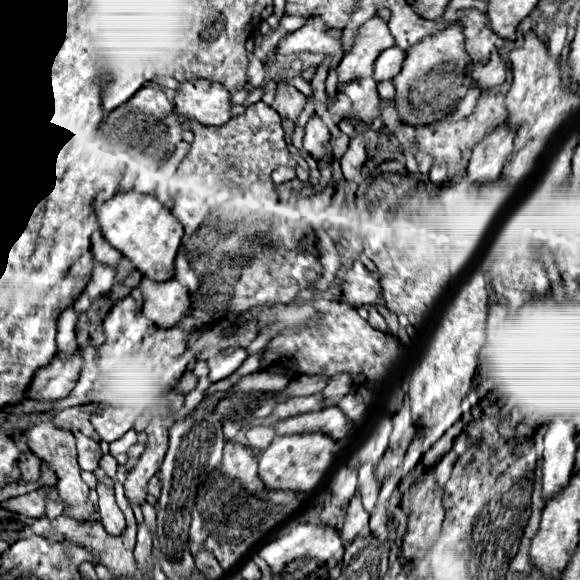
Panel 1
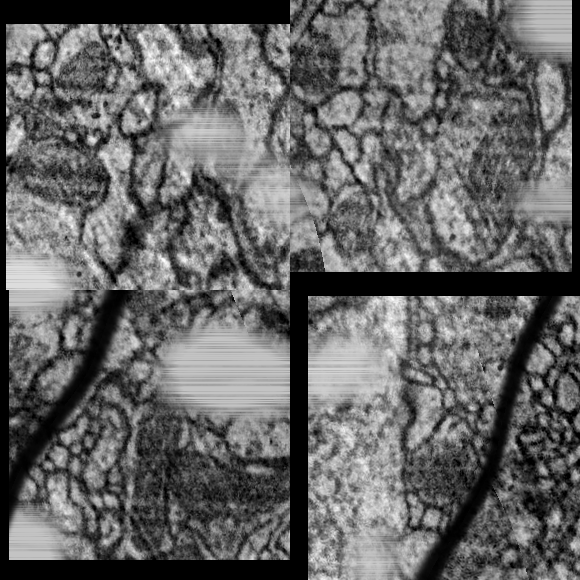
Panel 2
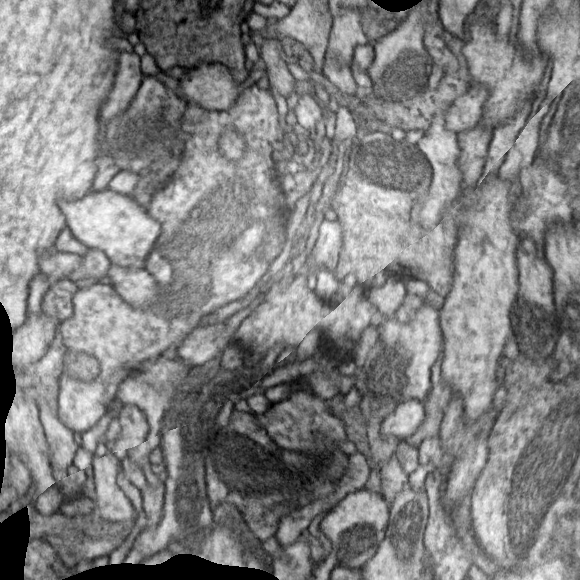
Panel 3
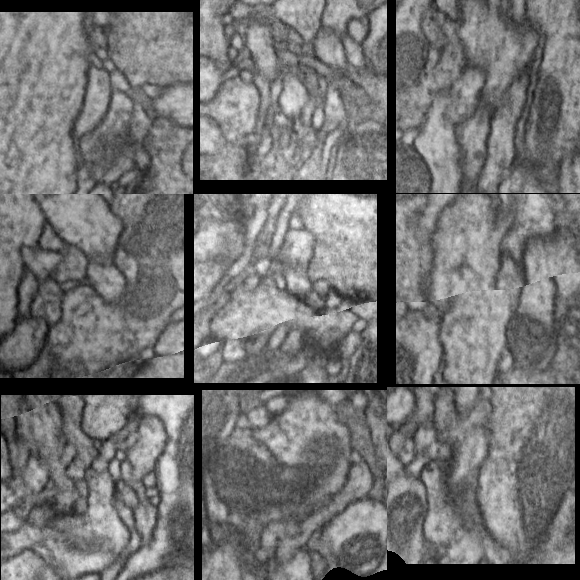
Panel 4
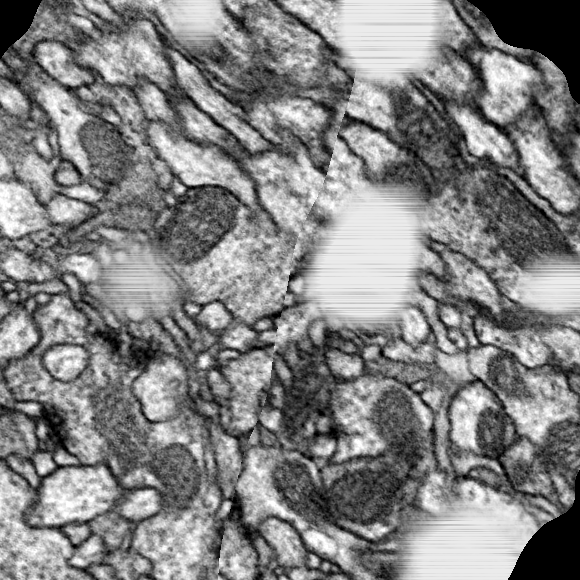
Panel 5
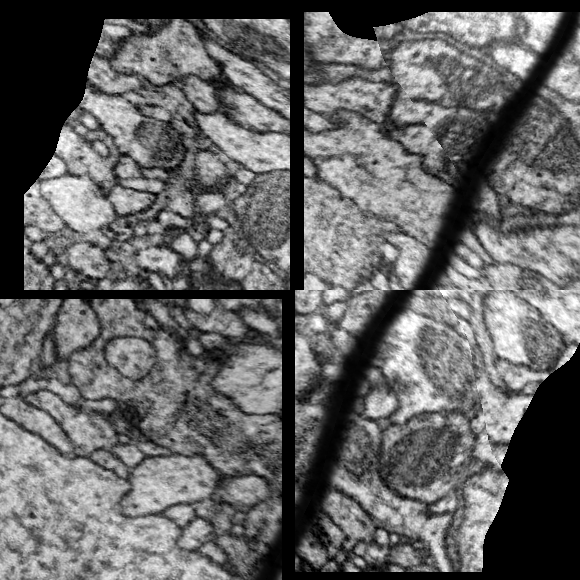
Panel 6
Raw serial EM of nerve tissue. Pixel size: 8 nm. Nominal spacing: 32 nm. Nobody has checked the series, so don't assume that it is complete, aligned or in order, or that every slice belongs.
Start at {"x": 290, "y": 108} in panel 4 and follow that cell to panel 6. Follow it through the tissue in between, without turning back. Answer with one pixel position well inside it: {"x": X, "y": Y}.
{"x": 167, "y": 260}

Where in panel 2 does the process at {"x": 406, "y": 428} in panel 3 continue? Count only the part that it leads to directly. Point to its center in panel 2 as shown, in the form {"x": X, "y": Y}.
{"x": 336, "y": 115}

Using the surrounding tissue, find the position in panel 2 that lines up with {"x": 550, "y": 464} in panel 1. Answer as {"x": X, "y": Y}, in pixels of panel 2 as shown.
{"x": 545, "y": 107}

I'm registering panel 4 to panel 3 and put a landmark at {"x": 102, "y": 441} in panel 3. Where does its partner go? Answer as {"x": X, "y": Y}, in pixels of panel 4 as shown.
{"x": 122, "y": 448}

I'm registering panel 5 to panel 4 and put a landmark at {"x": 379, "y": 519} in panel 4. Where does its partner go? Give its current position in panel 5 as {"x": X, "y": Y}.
{"x": 475, "y": 399}

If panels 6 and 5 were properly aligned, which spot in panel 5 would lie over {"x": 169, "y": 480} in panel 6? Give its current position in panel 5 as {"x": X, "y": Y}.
{"x": 72, "y": 494}

